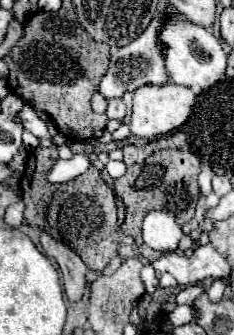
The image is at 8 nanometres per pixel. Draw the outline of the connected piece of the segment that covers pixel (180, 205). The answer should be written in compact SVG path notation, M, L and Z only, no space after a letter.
M164 149L152 153L142 165L130 165L126 175L114 179L114 193L126 205L126 219L122 223L122 233L132 235L140 245L140 227L148 211L168 211L176 217L178 225L186 225L194 217L194 207L200 197L198 187L200 157L190 149Z

